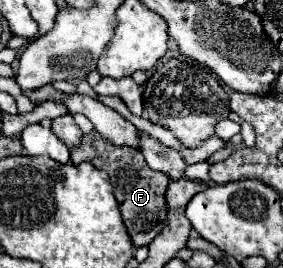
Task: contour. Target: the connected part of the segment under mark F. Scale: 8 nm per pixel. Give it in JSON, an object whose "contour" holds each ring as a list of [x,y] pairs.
{"contour":[[[92,130],[90,134],[84,134],[80,146],[70,152],[70,160],[72,164],[90,162],[92,166],[106,170],[110,174],[114,194],[120,204],[120,212],[128,228],[128,234],[132,236],[134,246],[146,246],[154,240],[154,236],[162,232],[162,228],[166,226],[166,214],[168,214],[166,188],[170,184],[170,178],[164,176],[162,172],[150,170],[144,162],[144,156],[140,156],[136,148],[116,146],[108,142],[104,136],[100,136],[96,130]]]}

